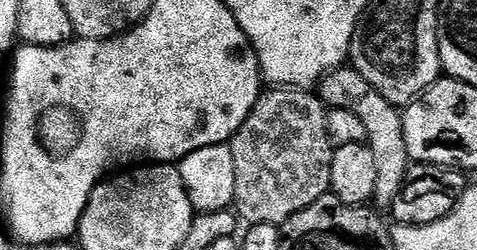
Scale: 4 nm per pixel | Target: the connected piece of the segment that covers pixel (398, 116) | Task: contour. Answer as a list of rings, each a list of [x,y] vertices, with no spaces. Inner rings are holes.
[[[351,65],[338,67],[324,76],[318,84],[318,94],[320,100],[329,108],[347,109],[362,120],[362,125],[366,125],[367,144],[374,153],[378,168],[374,203],[377,208],[384,207],[380,209],[391,208],[394,197],[398,197],[406,181],[410,166],[403,114],[390,101],[386,101],[386,97],[382,97],[382,93],[378,93],[378,89],[374,89],[374,85],[370,85],[370,81],[366,81],[366,77],[362,77],[362,73],[358,73]]]

